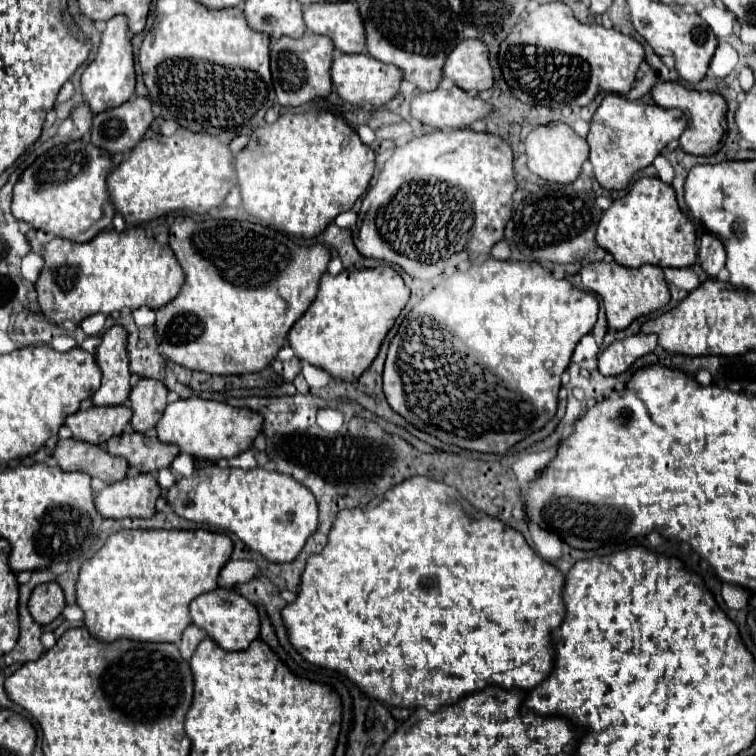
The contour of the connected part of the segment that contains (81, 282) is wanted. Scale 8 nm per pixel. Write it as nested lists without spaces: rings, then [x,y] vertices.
[[[130,227],[122,233],[110,229],[98,233],[88,243],[74,243],[54,237],[46,243],[42,257],[46,261],[38,281],[38,303],[42,313],[62,325],[64,321],[80,323],[92,313],[112,313],[124,307],[138,309],[142,305],[160,309],[170,303],[184,285],[184,271],[168,245],[160,245],[148,237],[142,227]]]

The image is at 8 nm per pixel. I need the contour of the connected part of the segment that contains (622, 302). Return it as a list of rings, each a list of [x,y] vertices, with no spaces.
[[[598,261],[588,263],[580,271],[582,283],[596,295],[602,297],[606,307],[608,325],[612,329],[626,329],[634,319],[642,315],[650,315],[658,309],[662,309],[670,301],[668,283],[664,279],[664,271],[658,265],[642,265],[638,269],[626,269],[618,265],[616,261]]]

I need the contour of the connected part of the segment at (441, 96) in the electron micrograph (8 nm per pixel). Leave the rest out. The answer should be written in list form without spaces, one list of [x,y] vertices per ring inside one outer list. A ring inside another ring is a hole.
[[[438,87],[412,99],[412,117],[434,129],[460,129],[490,115],[494,107],[464,89]]]

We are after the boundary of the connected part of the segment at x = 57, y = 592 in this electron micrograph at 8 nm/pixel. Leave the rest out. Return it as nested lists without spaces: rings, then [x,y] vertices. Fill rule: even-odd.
[[[56,581],[38,585],[32,591],[28,607],[30,607],[30,613],[32,613],[36,623],[40,623],[40,625],[52,623],[62,613],[62,609],[66,607],[62,587]]]

